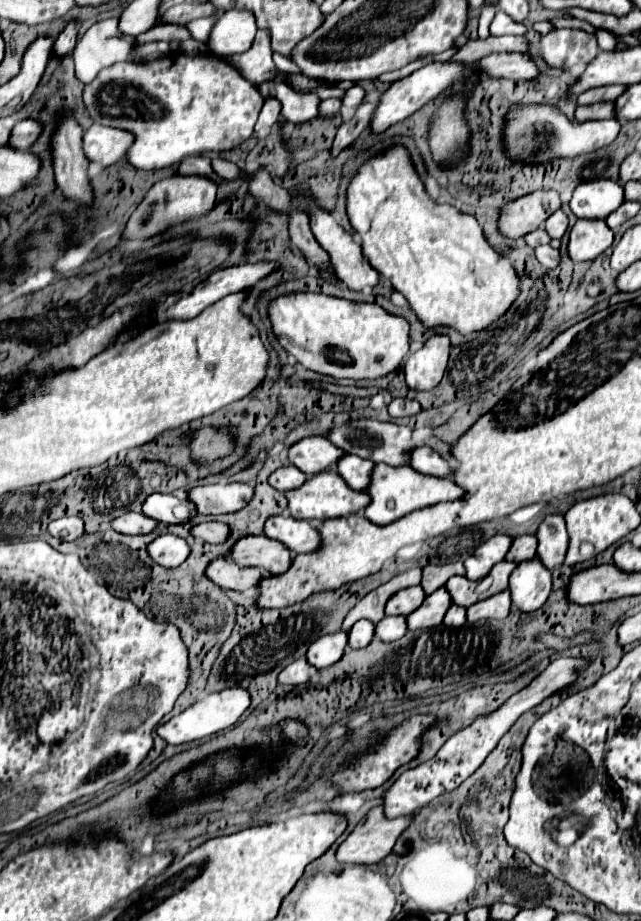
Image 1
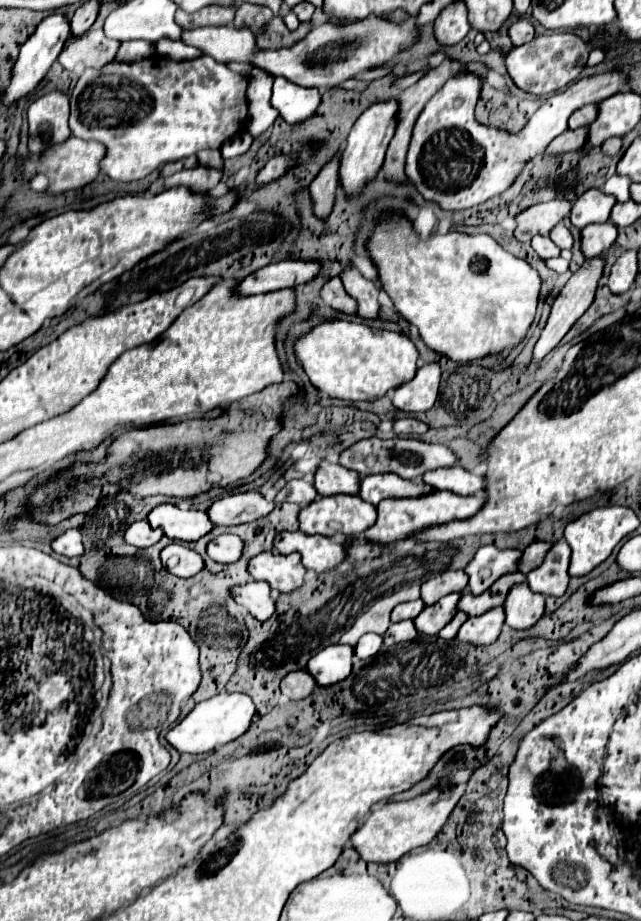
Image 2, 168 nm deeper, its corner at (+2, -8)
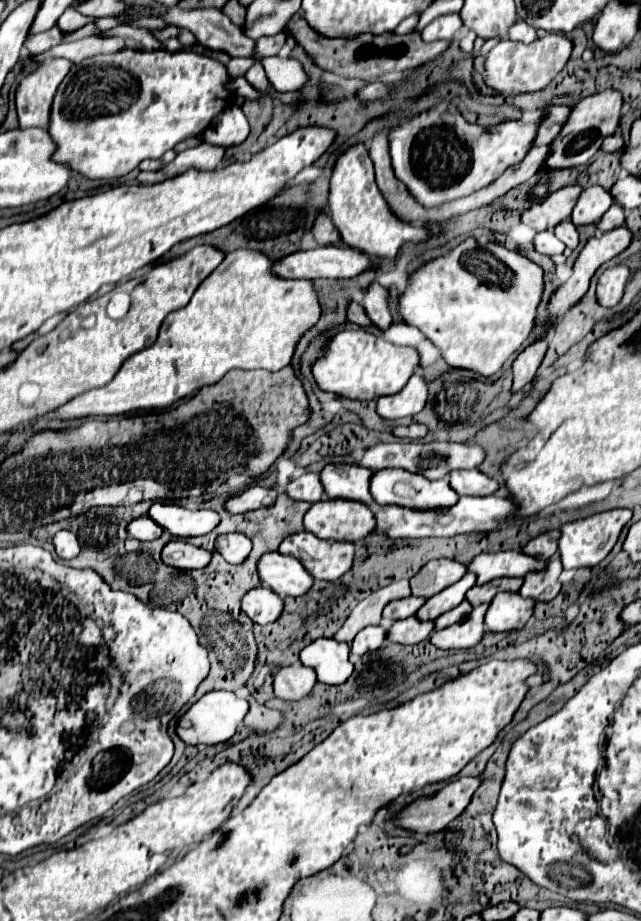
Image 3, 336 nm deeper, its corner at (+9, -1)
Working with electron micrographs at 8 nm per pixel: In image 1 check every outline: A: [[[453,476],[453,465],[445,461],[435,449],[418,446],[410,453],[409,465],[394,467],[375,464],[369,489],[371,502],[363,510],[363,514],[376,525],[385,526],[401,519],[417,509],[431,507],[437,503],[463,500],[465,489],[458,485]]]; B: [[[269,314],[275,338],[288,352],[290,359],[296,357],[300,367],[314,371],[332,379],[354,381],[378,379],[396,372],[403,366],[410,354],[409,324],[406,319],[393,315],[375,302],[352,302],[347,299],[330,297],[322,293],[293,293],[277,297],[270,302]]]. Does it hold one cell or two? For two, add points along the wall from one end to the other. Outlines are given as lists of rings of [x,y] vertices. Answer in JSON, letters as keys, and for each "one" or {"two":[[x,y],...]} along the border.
{"A":{"two":[[408,465],[420,472],[434,476],[451,477]]},"B":"one"}

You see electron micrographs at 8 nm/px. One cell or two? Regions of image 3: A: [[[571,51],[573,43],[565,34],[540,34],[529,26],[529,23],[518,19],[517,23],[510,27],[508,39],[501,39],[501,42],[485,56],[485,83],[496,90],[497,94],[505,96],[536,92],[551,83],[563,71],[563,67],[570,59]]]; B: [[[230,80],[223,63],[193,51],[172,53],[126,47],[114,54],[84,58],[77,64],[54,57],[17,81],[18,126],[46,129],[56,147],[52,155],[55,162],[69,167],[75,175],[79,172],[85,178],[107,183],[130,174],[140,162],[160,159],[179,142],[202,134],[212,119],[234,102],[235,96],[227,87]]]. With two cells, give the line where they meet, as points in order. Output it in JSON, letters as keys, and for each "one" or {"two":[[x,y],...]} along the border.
{"A":{"two":[[541,34],[532,42],[508,39]]},"B":{"two":[[72,63],[53,94],[46,129]]}}

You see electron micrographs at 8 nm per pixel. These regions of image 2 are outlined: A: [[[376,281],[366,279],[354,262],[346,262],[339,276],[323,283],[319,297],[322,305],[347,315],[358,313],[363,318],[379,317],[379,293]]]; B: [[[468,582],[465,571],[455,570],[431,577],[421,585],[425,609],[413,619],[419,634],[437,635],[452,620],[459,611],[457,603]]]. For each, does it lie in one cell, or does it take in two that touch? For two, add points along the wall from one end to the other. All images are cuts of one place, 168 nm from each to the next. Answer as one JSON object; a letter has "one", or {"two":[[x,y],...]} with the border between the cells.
{"A":{"two":[[339,275],[343,288],[356,301],[357,312]]},"B":{"two":[[460,594],[458,592],[451,592],[425,606]]}}

